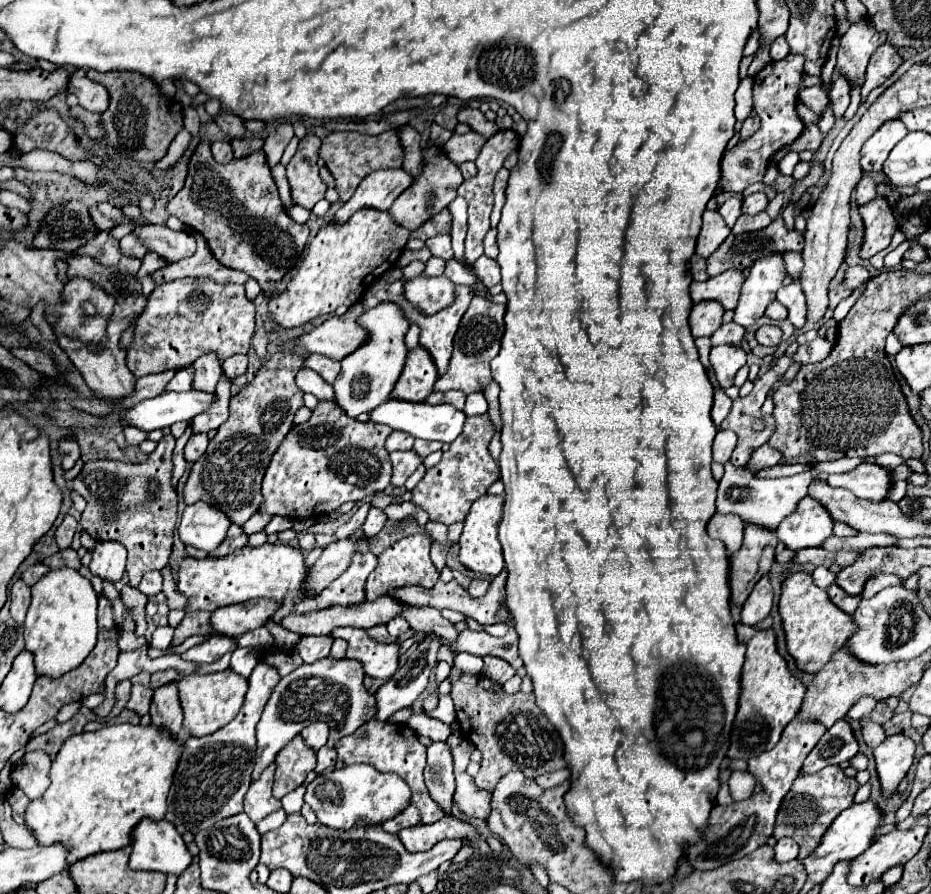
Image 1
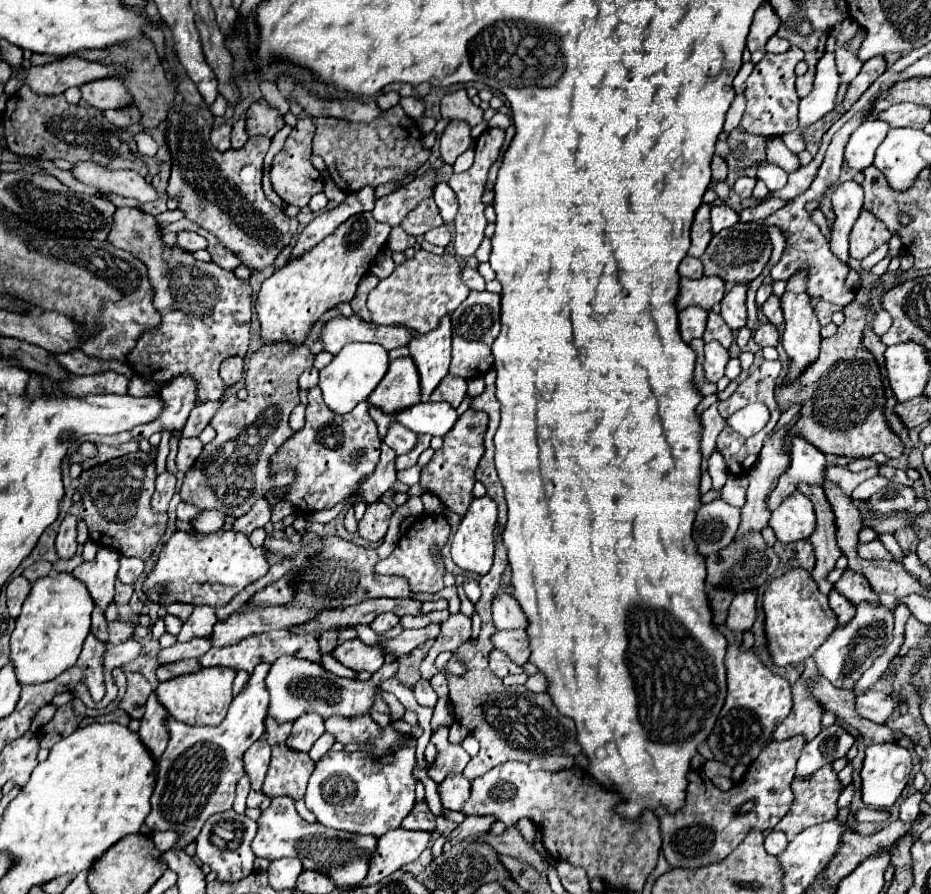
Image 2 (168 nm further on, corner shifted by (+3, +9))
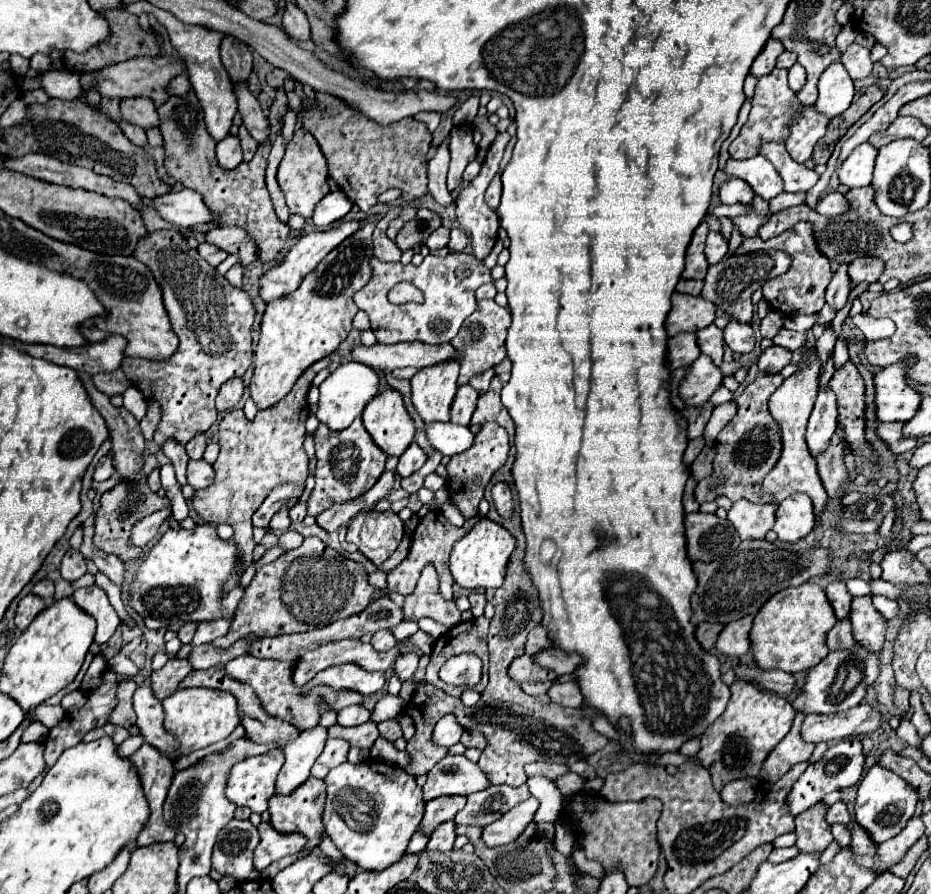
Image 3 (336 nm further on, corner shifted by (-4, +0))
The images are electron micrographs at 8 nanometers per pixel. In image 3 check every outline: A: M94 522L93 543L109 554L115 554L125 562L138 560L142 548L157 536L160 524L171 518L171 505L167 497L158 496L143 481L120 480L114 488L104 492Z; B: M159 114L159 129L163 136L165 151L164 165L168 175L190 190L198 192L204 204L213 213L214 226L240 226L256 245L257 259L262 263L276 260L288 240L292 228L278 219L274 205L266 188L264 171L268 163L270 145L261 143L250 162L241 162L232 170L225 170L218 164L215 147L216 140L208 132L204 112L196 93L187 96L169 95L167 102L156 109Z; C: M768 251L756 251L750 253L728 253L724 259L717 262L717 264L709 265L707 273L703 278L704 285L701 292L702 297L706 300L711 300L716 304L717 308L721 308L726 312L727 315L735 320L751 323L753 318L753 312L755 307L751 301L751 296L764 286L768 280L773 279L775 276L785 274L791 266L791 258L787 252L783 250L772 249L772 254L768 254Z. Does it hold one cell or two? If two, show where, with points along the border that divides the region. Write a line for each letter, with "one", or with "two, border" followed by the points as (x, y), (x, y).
A: two, border (168, 505), (145, 515), (131, 529), (129, 538), (136, 545), (142, 547)
B: one
C: one

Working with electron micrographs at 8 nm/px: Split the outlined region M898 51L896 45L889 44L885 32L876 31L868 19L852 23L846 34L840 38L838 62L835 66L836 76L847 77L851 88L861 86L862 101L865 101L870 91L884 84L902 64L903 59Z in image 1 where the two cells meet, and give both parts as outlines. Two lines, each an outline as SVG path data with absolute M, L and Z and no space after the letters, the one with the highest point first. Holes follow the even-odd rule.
M868 19L852 23L840 38L836 76L847 77L851 88L863 86L870 57L884 42L887 42L885 32L876 31Z
M887 41L881 44L876 52L872 54L867 70L865 70L865 82L861 86L862 101L866 100L871 90L874 90L877 86L879 87L880 84L884 84L892 73L900 67L903 59L898 51L896 45L891 45Z

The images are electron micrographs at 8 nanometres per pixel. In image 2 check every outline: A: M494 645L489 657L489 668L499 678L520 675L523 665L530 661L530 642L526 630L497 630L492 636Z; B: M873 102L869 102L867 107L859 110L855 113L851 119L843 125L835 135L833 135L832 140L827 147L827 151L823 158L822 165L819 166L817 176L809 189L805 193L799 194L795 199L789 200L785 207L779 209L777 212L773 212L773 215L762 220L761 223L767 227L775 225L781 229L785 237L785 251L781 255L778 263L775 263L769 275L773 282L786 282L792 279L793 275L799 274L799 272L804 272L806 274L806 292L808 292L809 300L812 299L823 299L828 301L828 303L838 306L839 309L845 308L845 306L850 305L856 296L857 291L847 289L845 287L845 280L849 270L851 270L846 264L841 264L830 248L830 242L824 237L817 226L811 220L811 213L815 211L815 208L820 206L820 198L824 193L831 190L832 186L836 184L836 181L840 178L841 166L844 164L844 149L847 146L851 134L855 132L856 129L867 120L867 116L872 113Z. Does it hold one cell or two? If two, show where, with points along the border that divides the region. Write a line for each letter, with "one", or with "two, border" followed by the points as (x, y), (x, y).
A: two, border (494, 648), (502, 650), (521, 666)
B: one

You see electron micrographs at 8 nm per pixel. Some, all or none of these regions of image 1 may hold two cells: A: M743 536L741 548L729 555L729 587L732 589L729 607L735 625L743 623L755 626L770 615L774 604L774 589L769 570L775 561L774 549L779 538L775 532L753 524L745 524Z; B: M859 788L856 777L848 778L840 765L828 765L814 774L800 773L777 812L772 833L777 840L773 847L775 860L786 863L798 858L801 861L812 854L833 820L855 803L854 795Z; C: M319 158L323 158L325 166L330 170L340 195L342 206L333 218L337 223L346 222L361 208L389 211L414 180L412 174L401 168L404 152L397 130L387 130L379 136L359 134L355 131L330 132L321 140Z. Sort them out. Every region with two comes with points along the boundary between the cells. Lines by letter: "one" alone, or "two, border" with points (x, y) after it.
A: two, border (768, 575), (764, 575), (747, 595), (740, 609), (741, 622)
B: two, border (777, 840), (784, 836), (791, 837), (798, 847), (797, 857)
C: two, border (400, 168), (385, 167), (372, 170), (358, 184), (353, 194), (342, 204)

